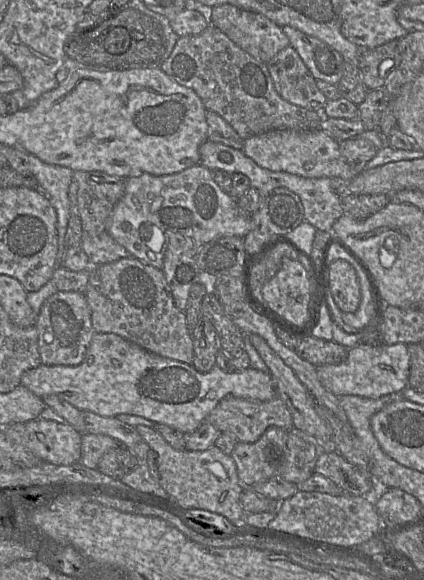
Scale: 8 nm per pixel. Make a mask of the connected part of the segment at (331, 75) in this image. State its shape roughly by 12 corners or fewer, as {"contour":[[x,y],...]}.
{"contour":[[281,27],[315,80],[337,85],[344,59],[322,40]]}

